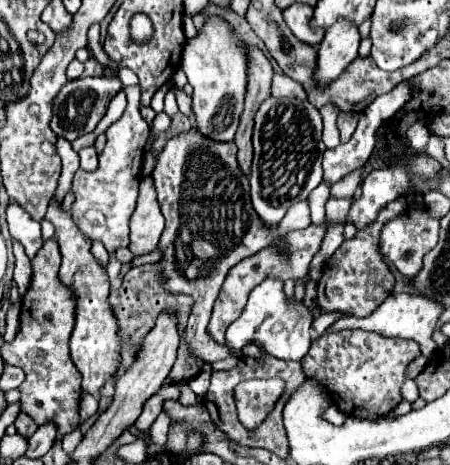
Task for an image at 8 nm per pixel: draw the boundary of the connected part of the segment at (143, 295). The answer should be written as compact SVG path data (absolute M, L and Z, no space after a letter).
M156 265L132 267L126 273L120 291L112 291L108 301L112 305L112 311L118 319L118 323L120 323L120 339L134 341L136 345L142 343L142 339L146 337L146 331L152 329L152 325L154 325L154 321L156 321L156 317L160 315L162 309L176 309L176 317L178 317L178 323L180 323L180 335L184 335L184 323L188 321L188 315L190 315L190 309L192 309L188 295L170 293L164 287L164 283L160 283L160 267L156 267Z

